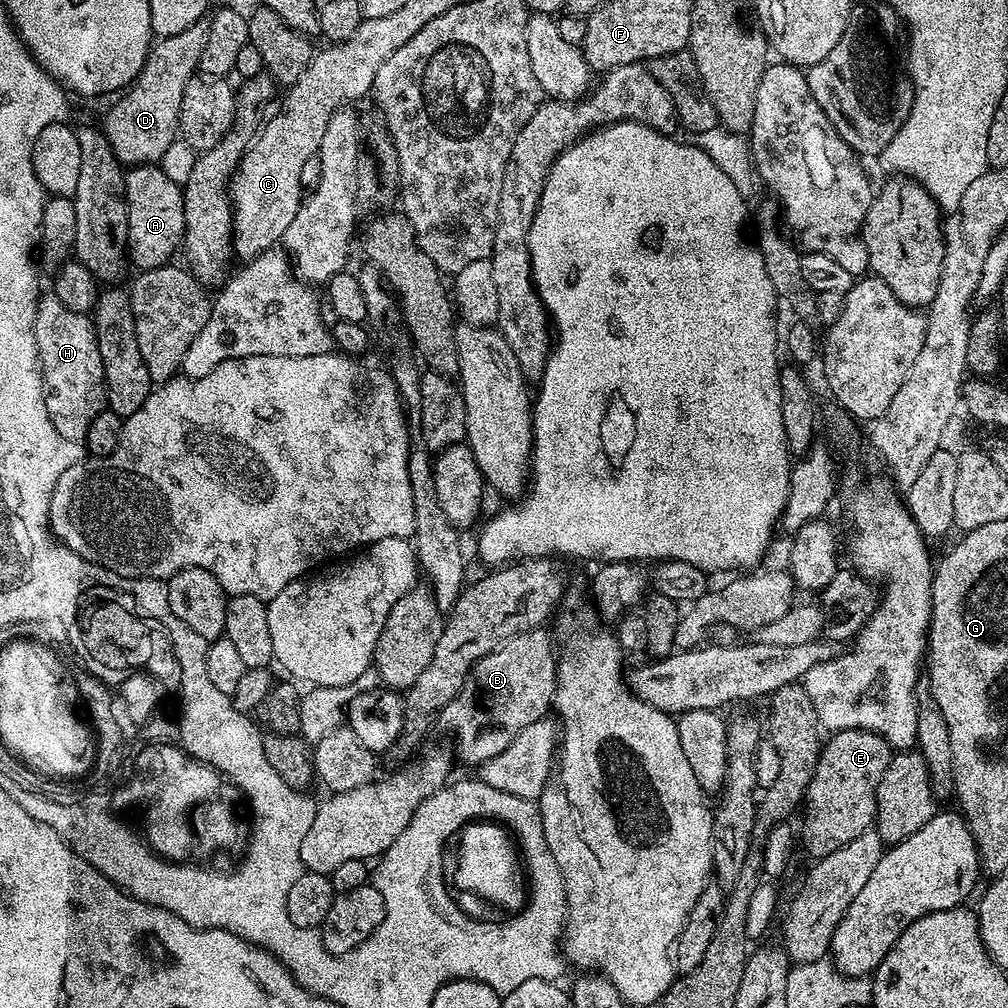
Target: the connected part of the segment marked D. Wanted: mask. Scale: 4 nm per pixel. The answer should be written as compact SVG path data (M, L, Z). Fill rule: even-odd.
M203 19L194 22L194 26L186 26L182 34L159 37L149 47L144 69L119 97L121 100L105 114L102 123L104 136L121 164L156 164L166 154L166 146L177 140L182 94L197 75L209 35L209 21Z

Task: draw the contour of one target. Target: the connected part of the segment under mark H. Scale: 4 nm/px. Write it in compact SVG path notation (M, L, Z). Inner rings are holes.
M47 295L37 299L34 318L34 338L38 342L38 358L44 379L46 414L50 414L52 431L57 432L62 440L83 441L86 430L90 430L90 422L94 422L94 418L98 418L98 414L106 408L102 354L98 354L98 338L91 319L85 313L66 310L56 295Z

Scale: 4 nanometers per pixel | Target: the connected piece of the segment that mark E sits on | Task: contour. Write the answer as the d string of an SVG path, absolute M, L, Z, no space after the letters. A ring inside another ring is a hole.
M851 728L850 730L842 730L841 732L832 732L831 735L823 741L820 757L818 758L818 766L814 770L814 778L808 787L808 795L806 797L806 807L804 812L804 840L802 836L802 844L808 847L808 852L812 858L819 858L826 854L834 854L834 850L842 850L842 846L846 846L846 842L854 842L854 838L858 838L858 834L869 831L873 827L876 819L876 791L878 790L878 782L882 782L882 774L886 774L886 766L890 766L894 749L891 744L884 741L883 736L879 736L877 732L867 732L861 728Z

